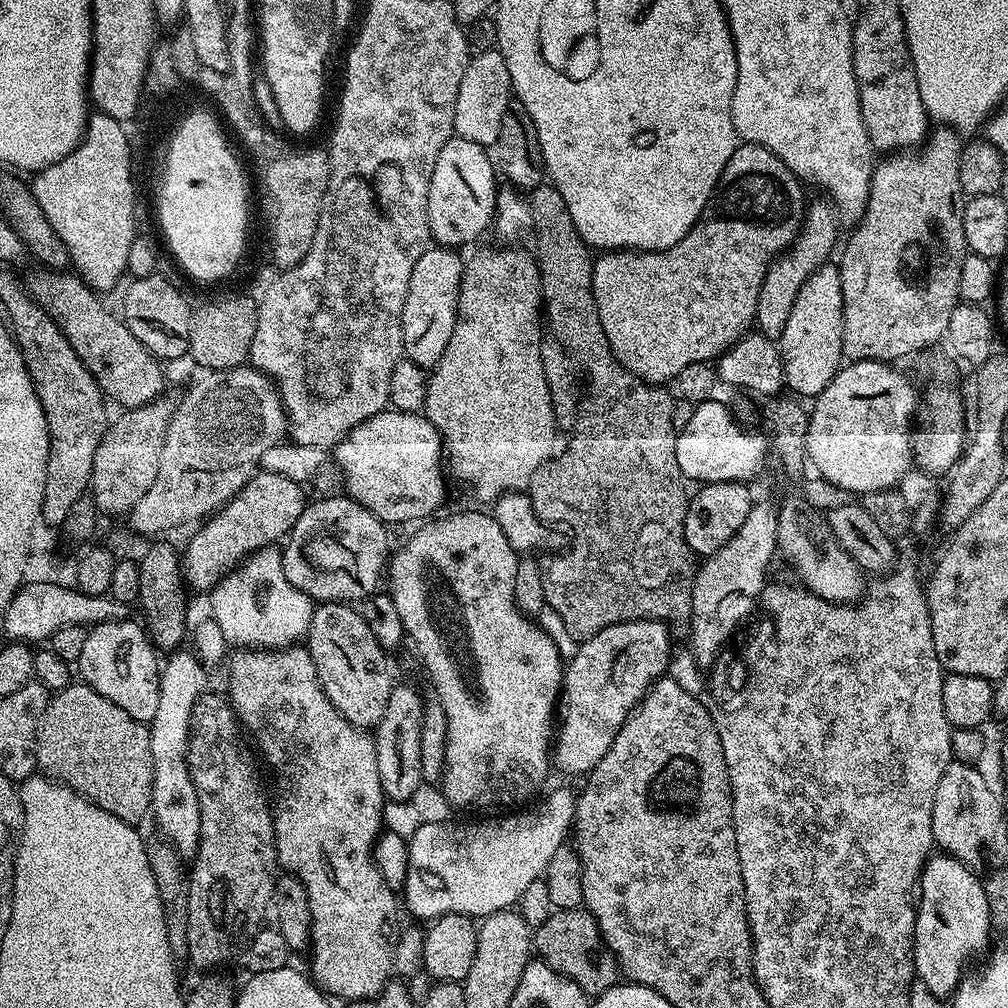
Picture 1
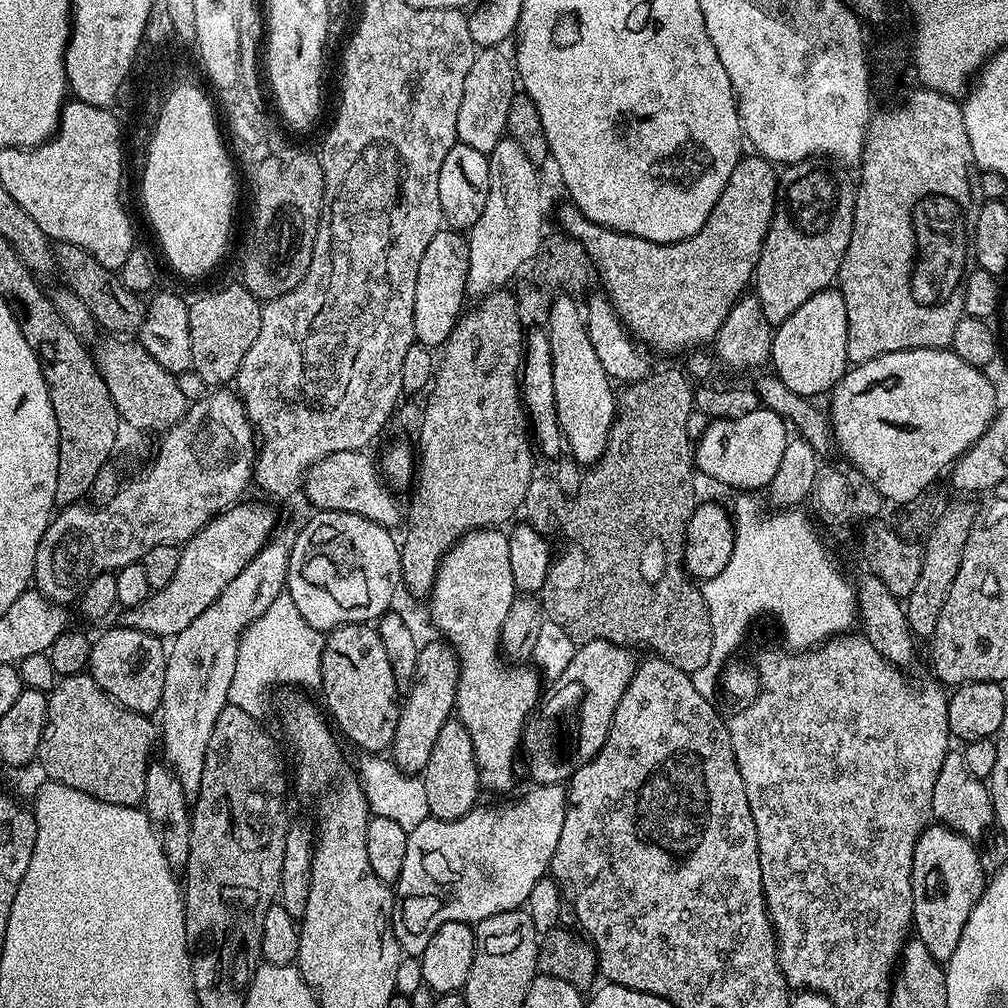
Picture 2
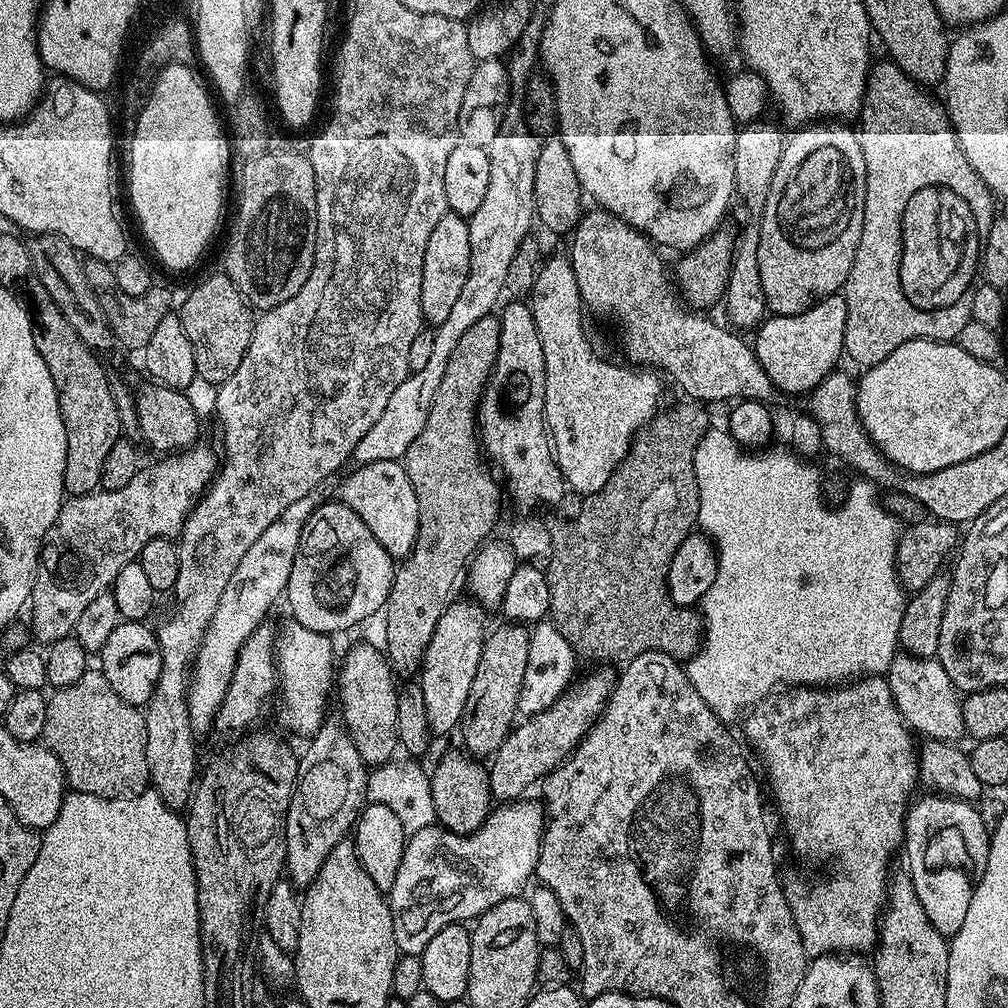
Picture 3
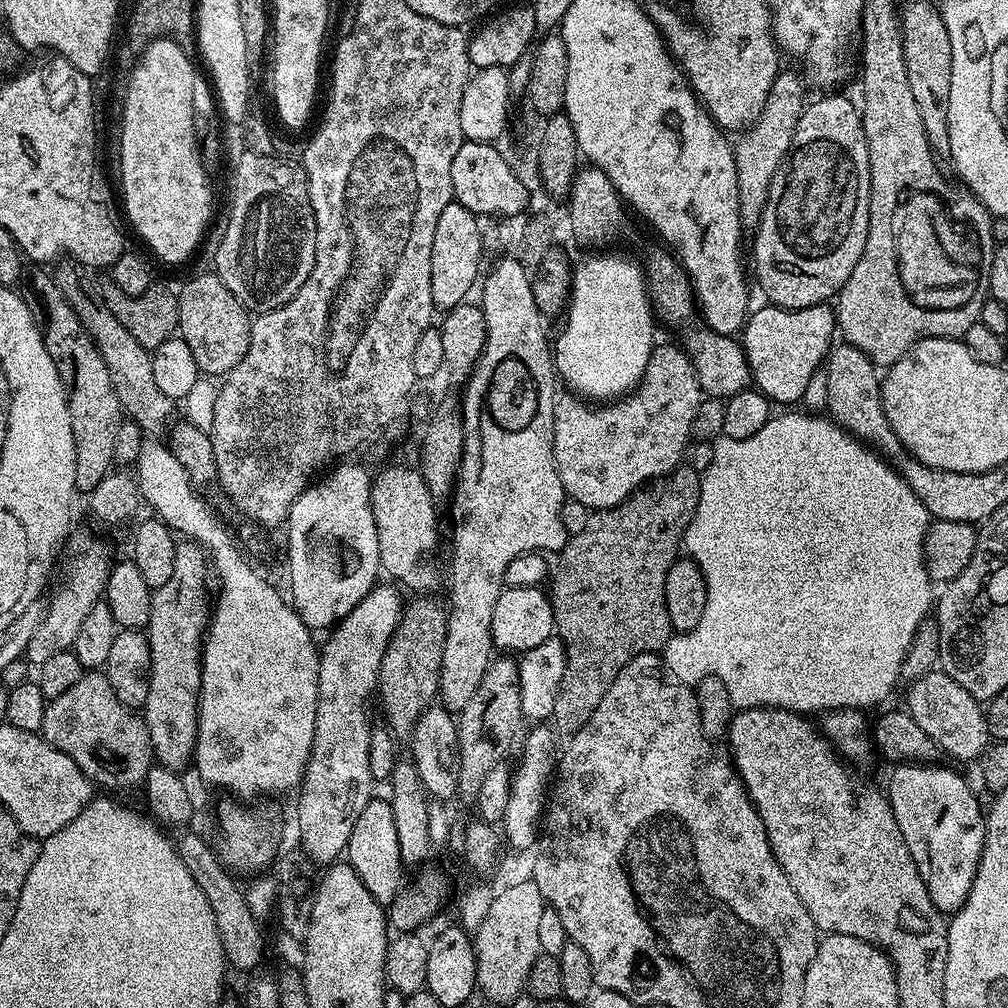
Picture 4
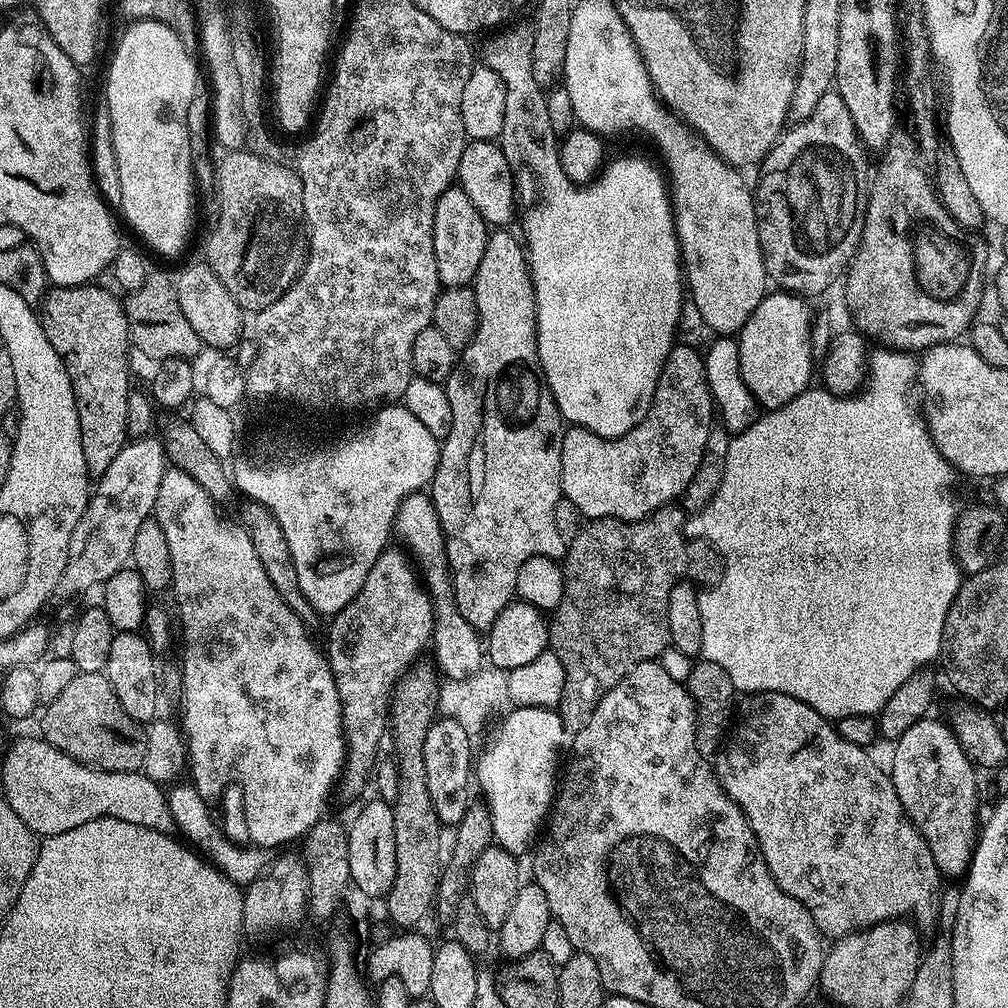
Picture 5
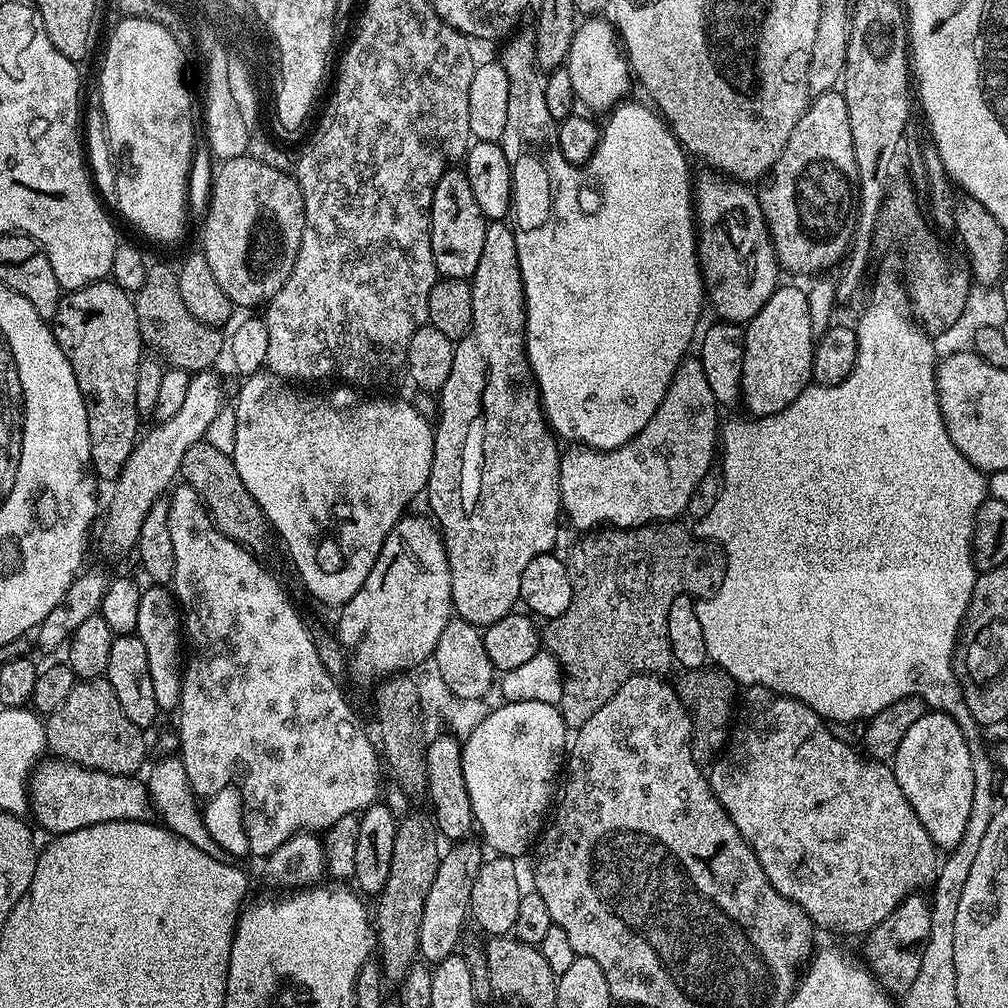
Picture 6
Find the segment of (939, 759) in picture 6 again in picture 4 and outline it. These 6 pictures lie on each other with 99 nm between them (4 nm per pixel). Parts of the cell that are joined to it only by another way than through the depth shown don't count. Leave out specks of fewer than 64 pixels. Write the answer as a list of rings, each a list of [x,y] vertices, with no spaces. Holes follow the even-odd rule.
[[[904,762],[893,767],[896,769],[888,780],[886,795],[894,810],[898,830],[902,830],[906,846],[910,846],[918,874],[922,874],[922,882],[926,882],[926,890],[930,890],[930,902],[934,902],[940,912],[954,914],[966,902],[970,886],[974,886],[984,849],[986,812],[980,809],[980,800],[972,793],[971,786],[954,769],[943,768],[942,765],[940,762]]]

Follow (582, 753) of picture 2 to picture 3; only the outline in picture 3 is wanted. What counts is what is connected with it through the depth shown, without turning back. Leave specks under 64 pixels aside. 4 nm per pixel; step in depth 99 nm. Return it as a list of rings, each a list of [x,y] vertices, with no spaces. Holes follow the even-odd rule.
[[[604,666],[597,668],[600,668],[597,672],[588,672],[584,677],[581,675],[569,684],[567,690],[554,702],[554,706],[527,717],[520,729],[517,727],[505,738],[491,757],[492,764],[488,768],[488,781],[497,801],[520,800],[523,788],[530,787],[535,780],[543,781],[555,768],[560,767],[580,745],[584,736],[595,727],[608,705],[614,687],[613,673],[608,673],[609,669]]]

